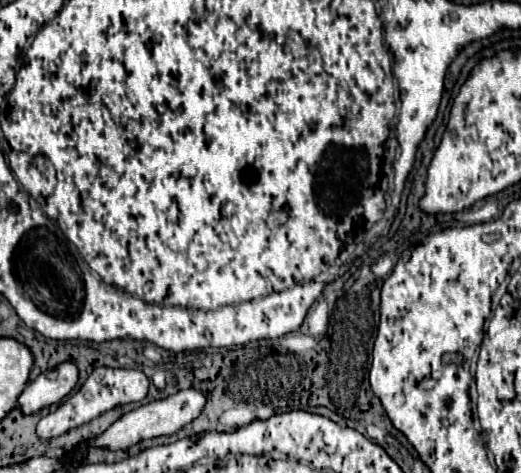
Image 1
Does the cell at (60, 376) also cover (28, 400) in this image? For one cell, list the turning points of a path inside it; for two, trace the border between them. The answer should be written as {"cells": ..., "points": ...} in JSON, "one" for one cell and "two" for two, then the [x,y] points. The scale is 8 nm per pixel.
{"cells":"one","points":[[46,388]]}

